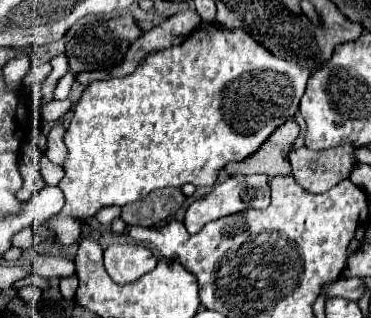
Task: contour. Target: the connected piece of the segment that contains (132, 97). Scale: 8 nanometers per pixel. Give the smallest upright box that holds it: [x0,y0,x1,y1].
[47,23,309,245]

